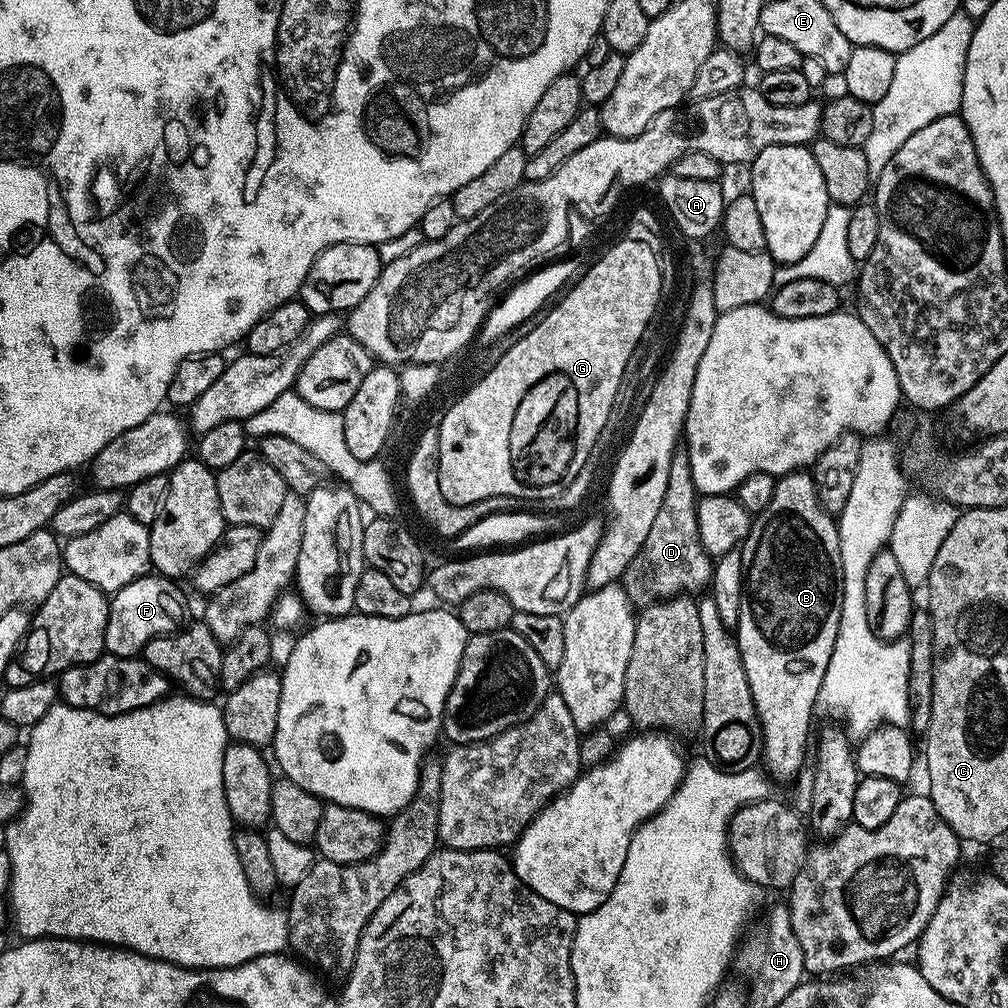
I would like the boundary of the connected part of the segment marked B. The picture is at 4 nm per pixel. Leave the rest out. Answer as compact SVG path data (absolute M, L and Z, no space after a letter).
M808 470L788 472L779 477L773 486L773 496L769 505L761 512L755 513L752 528L742 545L742 566L744 567L744 597L740 603L740 620L737 622L734 635L736 645L740 648L742 666L746 670L746 678L750 682L750 692L754 698L756 713L760 719L760 733L764 736L762 768L773 781L792 780L800 772L804 764L804 754L809 753L808 731L812 728L812 707L817 707L820 698L822 678L826 678L826 668L830 666L830 654L834 654L834 642L838 638L838 626L842 614L842 598L844 597L844 562L842 559L842 542L838 538L838 524L833 513L828 512L818 502L816 483L812 481L812 473Z

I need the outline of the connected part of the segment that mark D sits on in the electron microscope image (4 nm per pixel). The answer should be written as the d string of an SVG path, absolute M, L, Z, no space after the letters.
M678 454L672 459L666 498L662 498L658 518L654 518L654 526L650 526L650 534L646 534L646 542L642 542L642 550L638 550L634 562L630 562L622 577L622 586L637 609L647 608L657 600L668 600L672 596L697 594L711 585L714 560L702 546L698 534L697 499L688 457Z

